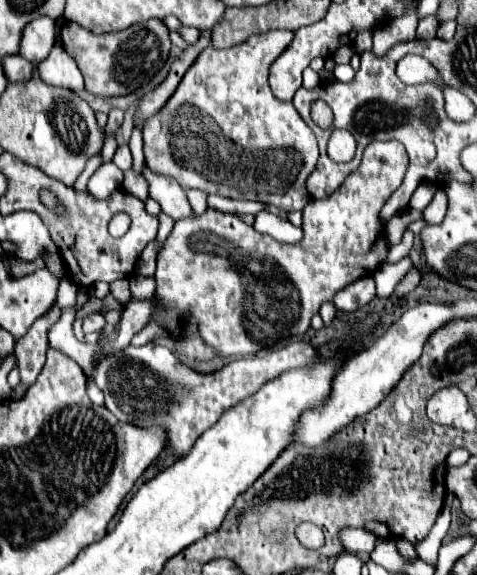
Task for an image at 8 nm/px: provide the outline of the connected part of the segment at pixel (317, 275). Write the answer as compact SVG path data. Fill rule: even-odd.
M371 142L359 168L349 174L337 192L325 200L311 200L303 210L303 240L297 244L281 244L269 236L243 224L237 214L227 214L209 208L203 216L177 220L171 236L163 244L157 256L157 298L159 306L167 308L165 316L157 316L136 334L131 345L143 346L159 336L181 336L181 324L185 314L193 312L199 322L199 334L205 344L213 346L221 356L245 356L255 354L261 348L275 344L277 340L303 336L311 324L311 316L319 312L321 302L333 300L333 296L355 280L373 274L387 262L387 230L379 220L379 212L387 198L401 184L407 170L407 152L399 142Z

